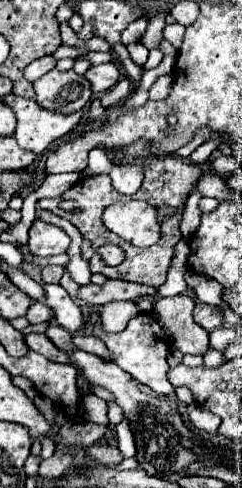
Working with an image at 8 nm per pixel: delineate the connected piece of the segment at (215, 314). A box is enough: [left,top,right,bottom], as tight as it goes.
[193,303,223,331]

